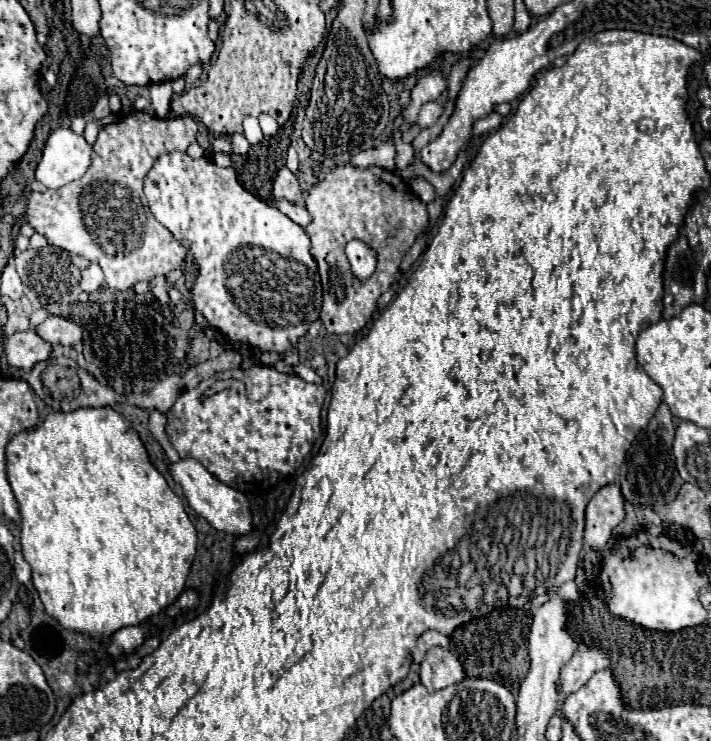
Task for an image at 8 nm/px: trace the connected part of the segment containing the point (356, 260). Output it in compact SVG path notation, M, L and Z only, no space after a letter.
M350 240L346 244L346 258L350 262L350 268L352 268L352 274L364 282L368 280L374 270L376 270L376 250L370 248L366 242L362 240Z

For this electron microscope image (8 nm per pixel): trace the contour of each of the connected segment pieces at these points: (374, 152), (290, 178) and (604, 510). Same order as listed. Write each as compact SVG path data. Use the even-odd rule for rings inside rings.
M384 140L374 148L362 150L356 156L350 158L350 164L356 168L370 168L370 166L378 166L384 170L394 172L396 170L396 146L394 140Z
M284 166L276 180L274 180L274 198L284 198L288 202L300 202L302 200L302 190L300 190L300 184L298 184L298 178Z
M618 486L600 488L586 508L584 544L592 550L602 550L612 536L612 530L624 520L624 498Z

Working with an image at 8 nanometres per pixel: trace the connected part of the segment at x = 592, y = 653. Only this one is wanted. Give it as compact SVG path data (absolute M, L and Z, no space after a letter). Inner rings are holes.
M578 644L572 660L560 672L560 692L566 696L580 690L594 672L608 668L608 658L596 644Z

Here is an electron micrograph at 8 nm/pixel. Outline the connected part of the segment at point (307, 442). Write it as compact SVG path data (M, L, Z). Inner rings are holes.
M252 366L248 370L234 368L224 372L222 378L238 378L246 384L246 392L238 394L236 390L222 390L202 400L202 394L216 382L220 376L212 376L202 380L196 388L184 390L174 406L168 410L166 434L170 444L176 448L180 458L198 460L212 476L216 476L224 484L234 484L238 478L246 484L260 484L266 480L292 476L310 454L317 439L316 427L320 426L320 412L326 398L326 390L320 384L308 384L296 374L282 374L272 366Z

